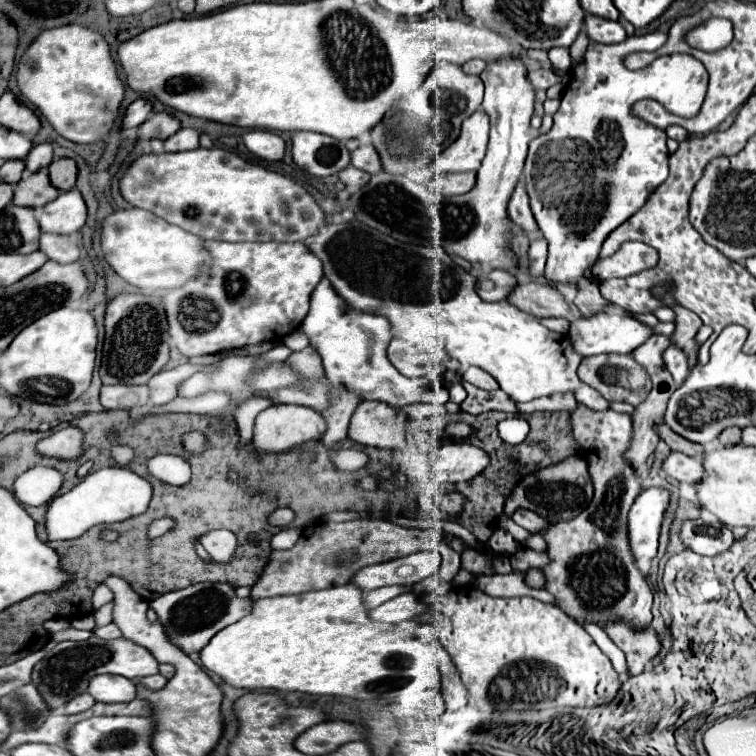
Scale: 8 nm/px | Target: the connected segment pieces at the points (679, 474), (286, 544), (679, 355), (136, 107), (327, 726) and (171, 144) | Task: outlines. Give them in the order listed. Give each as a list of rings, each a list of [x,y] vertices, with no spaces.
[[[672,451],[664,463],[662,463],[662,471],[672,477],[672,479],[678,479],[678,481],[684,481],[684,483],[696,483],[704,469],[702,469],[702,461],[696,459],[696,457],[688,457],[684,453],[678,453],[678,451]]]
[[[282,529],[280,533],[276,533],[272,537],[270,545],[276,551],[286,551],[286,549],[292,549],[296,545],[298,537],[300,537],[300,529]]]
[[[670,345],[666,351],[664,351],[664,363],[666,363],[666,369],[672,373],[676,385],[682,385],[684,379],[688,377],[688,363],[686,363],[686,355],[676,349],[674,345]]]
[[[144,97],[136,99],[136,101],[128,107],[128,111],[126,111],[124,127],[126,127],[126,129],[140,127],[140,125],[148,119],[148,115],[150,115],[150,113],[152,113],[152,103],[150,103],[148,99],[144,99]]]
[[[344,721],[318,723],[298,737],[298,751],[308,755],[326,755],[336,751],[340,745],[362,737],[364,733],[358,727]]]
[[[180,129],[176,135],[172,135],[164,141],[166,153],[190,151],[190,149],[198,149],[198,131],[196,129]]]

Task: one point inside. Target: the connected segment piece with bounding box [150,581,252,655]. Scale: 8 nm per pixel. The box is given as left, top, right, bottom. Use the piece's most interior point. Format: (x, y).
(192, 616)

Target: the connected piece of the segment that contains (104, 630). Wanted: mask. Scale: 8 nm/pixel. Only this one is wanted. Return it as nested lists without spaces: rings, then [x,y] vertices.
[[[108,623],[106,627],[100,627],[100,629],[96,629],[94,633],[96,633],[98,637],[102,637],[102,639],[118,639],[118,637],[122,637],[120,629],[118,629],[114,623]]]

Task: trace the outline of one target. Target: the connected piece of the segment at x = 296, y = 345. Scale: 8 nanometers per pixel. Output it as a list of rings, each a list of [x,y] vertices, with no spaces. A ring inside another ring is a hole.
[[[298,328],[283,339],[284,344],[293,352],[301,351],[309,345],[309,340],[303,331]]]

